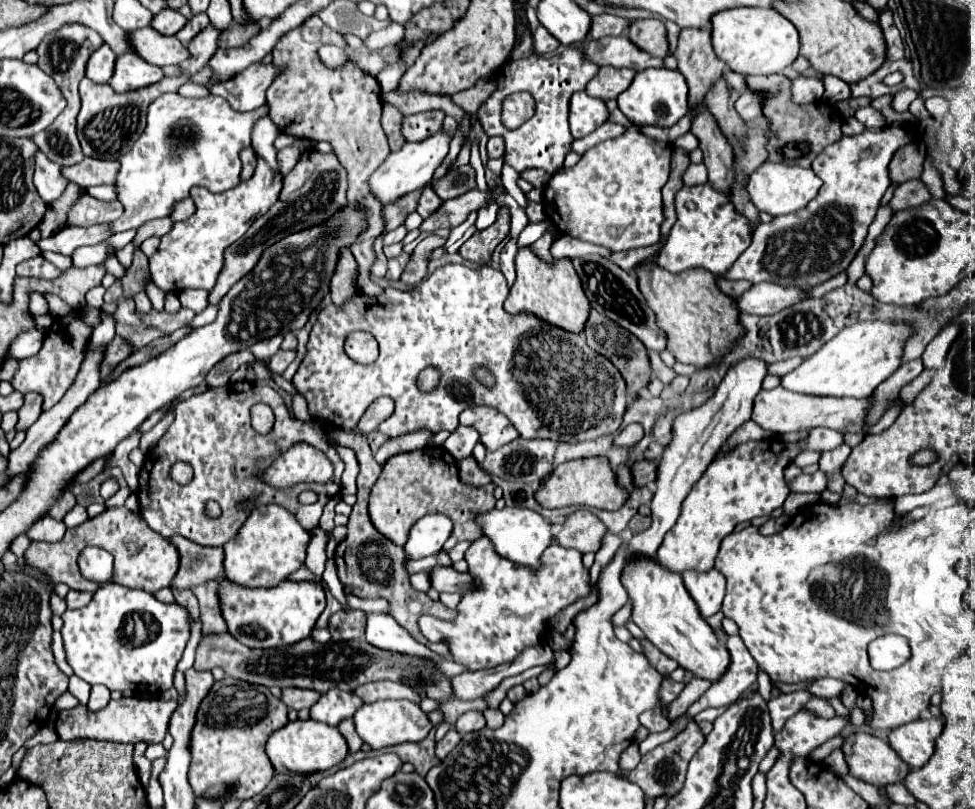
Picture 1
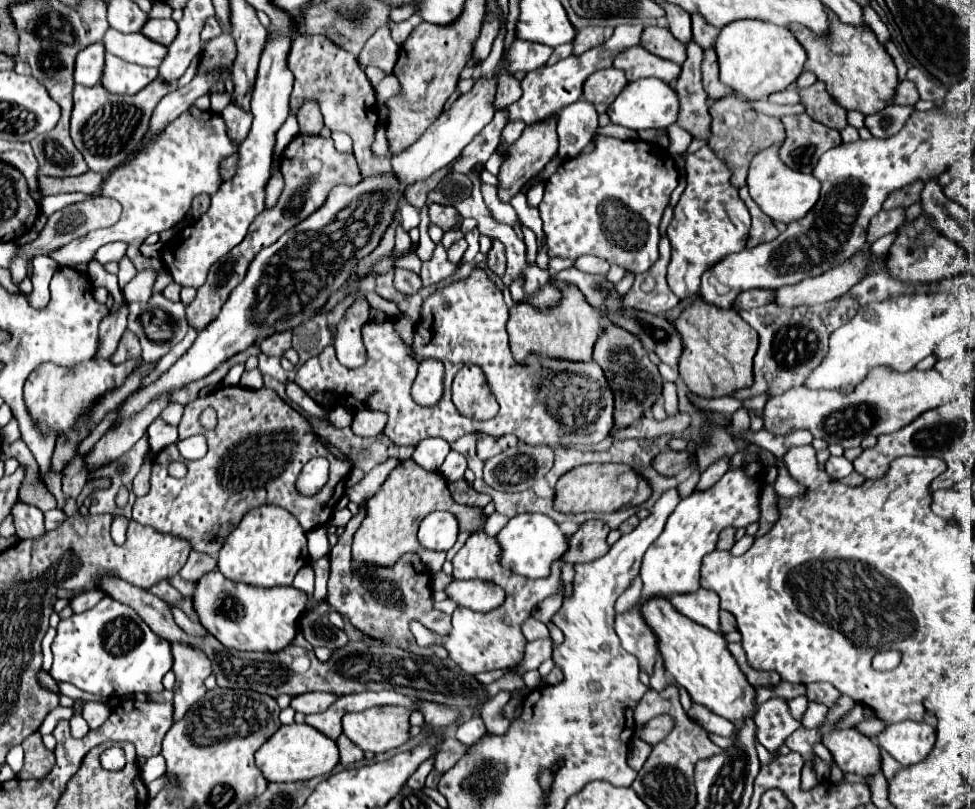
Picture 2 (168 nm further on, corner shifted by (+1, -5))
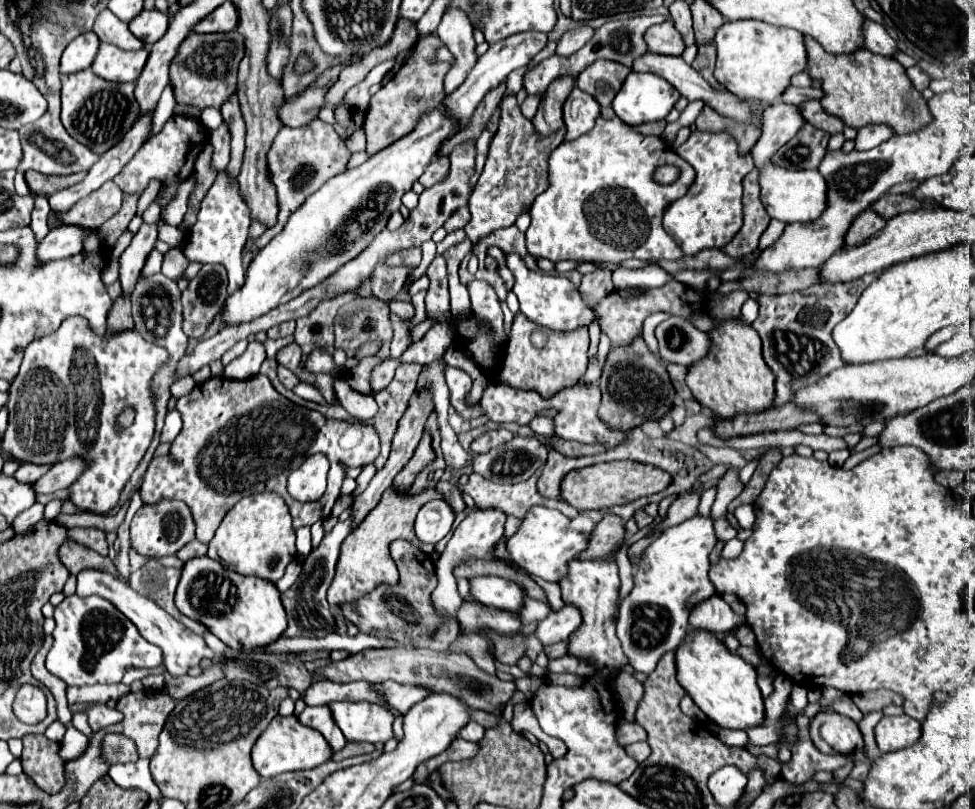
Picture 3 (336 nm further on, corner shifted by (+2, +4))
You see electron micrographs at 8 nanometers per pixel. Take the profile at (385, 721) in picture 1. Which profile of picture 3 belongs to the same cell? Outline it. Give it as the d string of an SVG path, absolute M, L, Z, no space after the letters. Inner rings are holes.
M336 701L330 707L336 725L342 729L348 741L386 743L394 737L394 715L382 705L372 705L368 701Z

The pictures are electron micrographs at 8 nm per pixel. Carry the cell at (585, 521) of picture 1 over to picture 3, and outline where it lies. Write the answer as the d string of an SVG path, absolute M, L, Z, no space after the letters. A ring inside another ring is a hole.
M604 515L588 535L588 549L580 553L578 559L598 559L614 555L616 547L624 539L624 523L616 515Z

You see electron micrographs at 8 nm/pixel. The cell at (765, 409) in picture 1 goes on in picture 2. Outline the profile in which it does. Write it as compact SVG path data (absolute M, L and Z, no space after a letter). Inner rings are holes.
M877 366L873 368L863 382L859 382L851 392L841 392L841 390L813 390L807 386L793 388L777 398L771 398L765 408L763 408L763 422L765 430L773 434L789 434L793 430L809 430L813 438L821 438L827 444L841 444L843 448L853 448L859 446L865 436L881 436L887 432L901 430L909 422L913 422L919 414L939 408L947 402L951 402L951 382L945 380L935 368L931 370L909 370L909 372L895 372L889 370L887 366Z

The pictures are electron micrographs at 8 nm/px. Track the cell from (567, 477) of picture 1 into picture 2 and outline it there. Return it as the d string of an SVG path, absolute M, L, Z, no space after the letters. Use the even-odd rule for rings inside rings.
M585 464L563 474L555 486L555 510L563 514L617 512L643 504L651 496L649 482L627 464Z

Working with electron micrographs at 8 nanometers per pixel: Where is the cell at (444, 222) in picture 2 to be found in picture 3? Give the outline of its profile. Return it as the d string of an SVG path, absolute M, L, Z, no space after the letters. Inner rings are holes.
M464 207L464 209L456 209L456 213L452 213L452 217L448 217L448 221L444 223L444 229L446 229L446 231L460 229L460 227L464 227L464 225L468 223L468 219L470 219L470 211L468 211L468 207Z

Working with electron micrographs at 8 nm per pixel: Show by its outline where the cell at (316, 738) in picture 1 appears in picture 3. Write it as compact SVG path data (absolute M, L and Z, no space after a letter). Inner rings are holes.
M296 715L274 717L272 723L266 727L266 731L258 737L258 741L254 743L254 749L252 749L254 769L262 777L274 777L284 771L312 769L312 767L322 765L324 761L330 761L330 757L332 757L332 749L330 749L328 741L324 741L324 737L320 737L320 733L316 733L316 729L308 729L306 725L302 725Z

